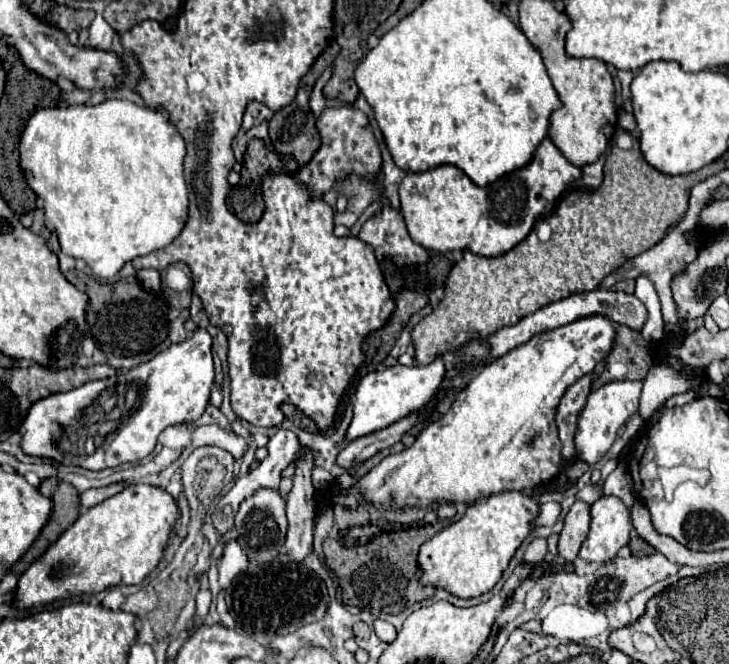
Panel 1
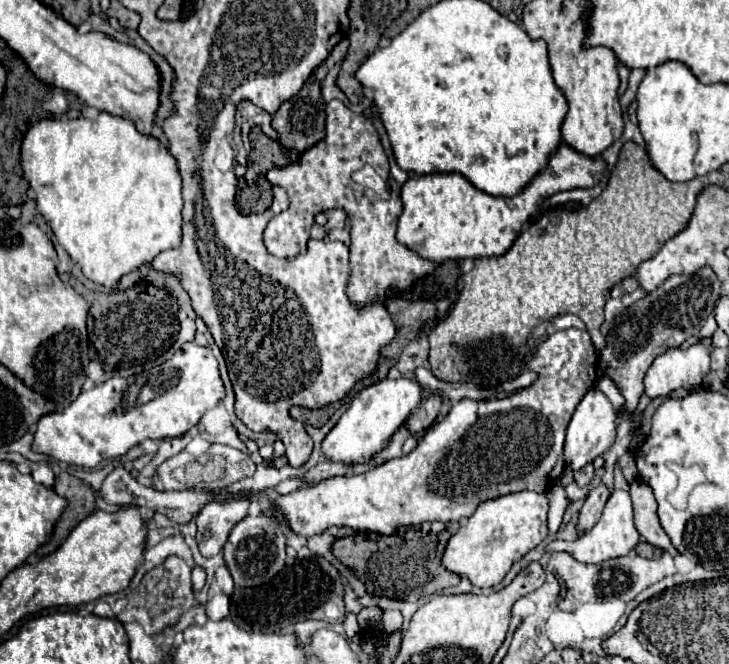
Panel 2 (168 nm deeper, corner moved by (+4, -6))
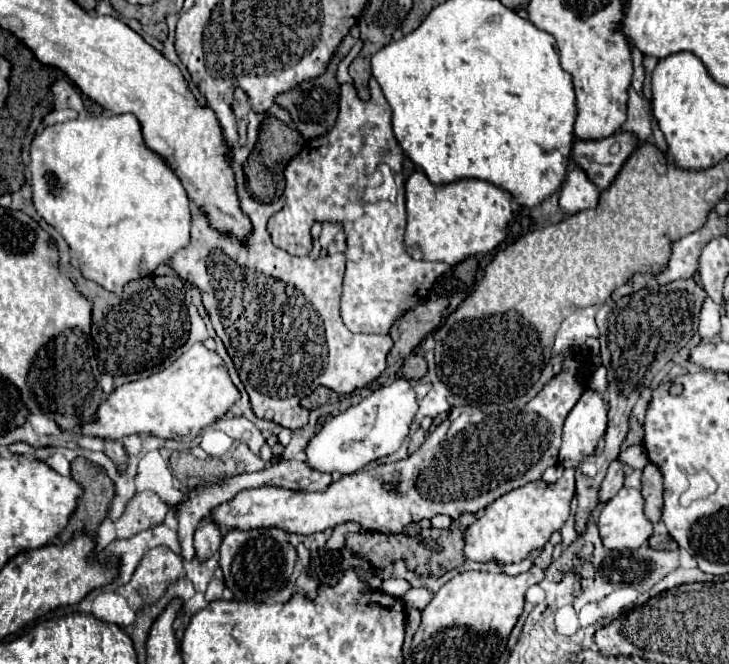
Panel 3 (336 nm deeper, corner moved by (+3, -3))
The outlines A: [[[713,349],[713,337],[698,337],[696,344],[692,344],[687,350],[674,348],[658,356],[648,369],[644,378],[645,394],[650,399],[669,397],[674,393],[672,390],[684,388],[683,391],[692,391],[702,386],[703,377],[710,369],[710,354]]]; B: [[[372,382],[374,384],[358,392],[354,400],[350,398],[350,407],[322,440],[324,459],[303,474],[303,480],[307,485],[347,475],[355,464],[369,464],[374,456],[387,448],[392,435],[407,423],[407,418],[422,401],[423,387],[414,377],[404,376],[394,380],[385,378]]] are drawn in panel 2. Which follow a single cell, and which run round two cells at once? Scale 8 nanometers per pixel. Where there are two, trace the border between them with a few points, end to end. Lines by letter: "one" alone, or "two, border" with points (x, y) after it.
A: one
B: two, border (324, 458), (329, 461), (342, 461), (351, 466)

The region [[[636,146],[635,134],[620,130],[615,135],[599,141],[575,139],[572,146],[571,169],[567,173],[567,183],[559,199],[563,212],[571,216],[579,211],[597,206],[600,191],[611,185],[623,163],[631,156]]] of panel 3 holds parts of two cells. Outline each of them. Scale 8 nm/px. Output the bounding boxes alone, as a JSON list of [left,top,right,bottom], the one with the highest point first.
[[571,130,636,190],[559,167,600,216]]

